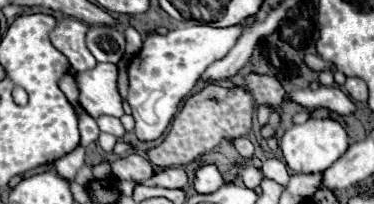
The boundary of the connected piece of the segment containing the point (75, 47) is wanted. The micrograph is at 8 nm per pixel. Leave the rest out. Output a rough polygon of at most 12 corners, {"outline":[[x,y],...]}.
{"outline":[[57,21],[49,35],[75,73],[93,69],[96,59],[83,43],[85,23]]}

